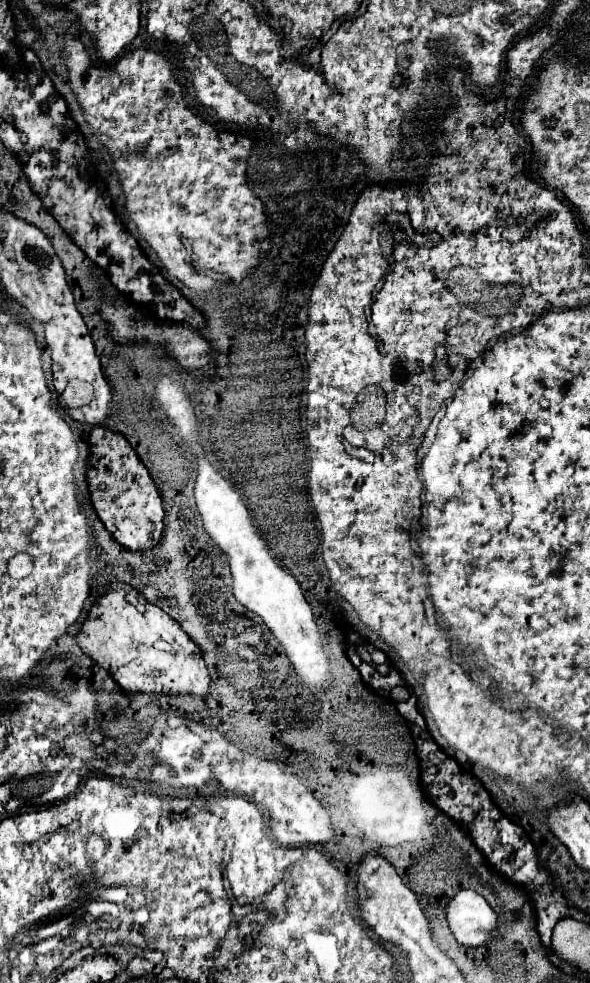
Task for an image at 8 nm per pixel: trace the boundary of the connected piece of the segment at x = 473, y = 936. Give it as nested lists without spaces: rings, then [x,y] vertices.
[[[460,890],[448,902],[446,920],[452,936],[462,946],[482,946],[486,936],[498,926],[496,912],[472,890]]]

